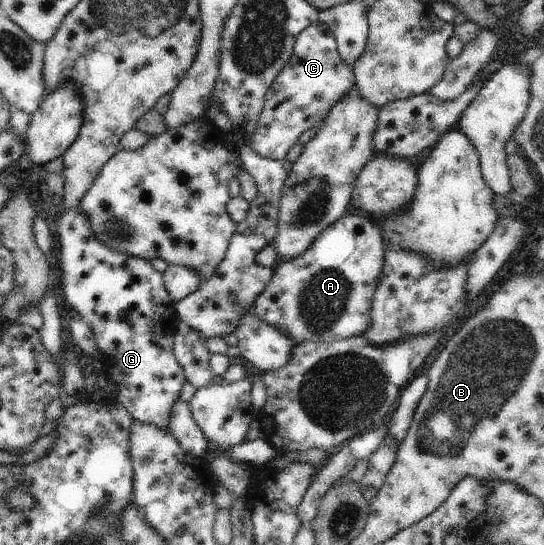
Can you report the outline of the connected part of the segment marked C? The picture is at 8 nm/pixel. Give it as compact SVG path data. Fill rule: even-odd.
M314 22L304 28L296 38L291 58L280 70L273 84L265 93L265 102L260 117L257 119L255 131L249 146L262 157L269 160L284 160L287 151L298 142L304 131L320 124L328 115L334 103L342 98L355 85L353 67L349 66L338 53L334 32L328 24Z

